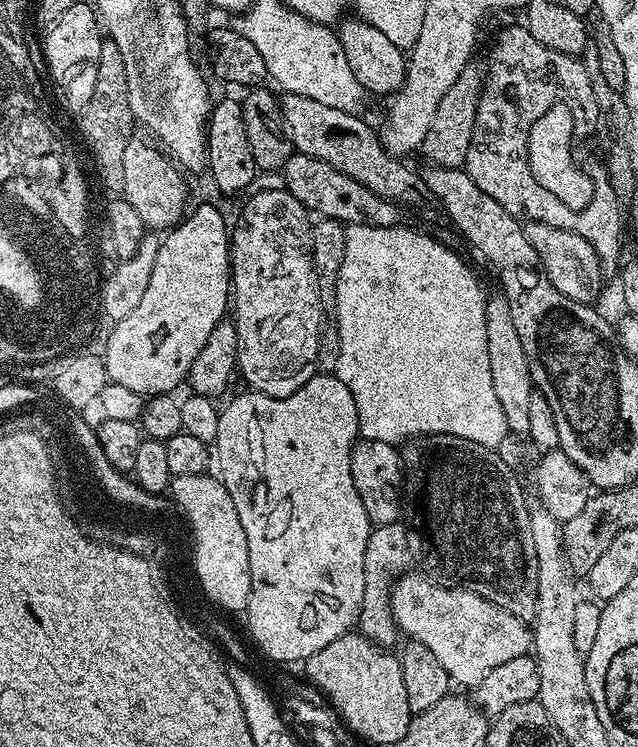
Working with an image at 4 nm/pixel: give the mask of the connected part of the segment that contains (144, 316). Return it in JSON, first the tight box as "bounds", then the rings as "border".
{"bounds":[102,204,230,398],"border":[[[200,204],[196,209],[194,208],[161,239],[160,249],[154,258],[154,270],[150,273],[150,283],[146,285],[146,295],[142,297],[141,304],[131,314],[126,314],[126,318],[113,323],[112,332],[106,337],[108,345],[102,349],[109,381],[118,386],[126,386],[129,390],[134,390],[145,398],[175,393],[177,391],[175,388],[187,381],[188,371],[194,366],[194,358],[198,358],[202,346],[206,346],[206,338],[210,338],[210,334],[214,334],[214,326],[218,326],[221,320],[225,319],[227,312],[224,311],[227,308],[229,311],[230,308],[230,224],[224,221],[223,214],[212,204]]]}

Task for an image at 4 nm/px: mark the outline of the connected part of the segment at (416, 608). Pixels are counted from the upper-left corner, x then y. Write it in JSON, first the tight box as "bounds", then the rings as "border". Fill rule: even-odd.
{"bounds":[391,574,532,686],"border":[[[405,574],[395,581],[391,598],[392,598],[392,616],[396,620],[397,629],[401,633],[408,635],[409,641],[421,644],[422,646],[430,646],[430,650],[437,656],[438,662],[442,662],[442,667],[446,669],[449,681],[460,684],[469,684],[475,686],[482,682],[482,678],[486,678],[486,674],[490,674],[490,670],[494,670],[498,666],[502,666],[506,662],[510,662],[510,658],[518,658],[519,656],[529,655],[532,647],[532,634],[529,625],[525,621],[520,620],[514,614],[510,614],[506,610],[502,610],[494,602],[490,602],[488,597],[473,592],[463,586],[451,586],[452,588],[439,588],[436,584],[431,584],[424,576],[412,576],[413,574]]]}

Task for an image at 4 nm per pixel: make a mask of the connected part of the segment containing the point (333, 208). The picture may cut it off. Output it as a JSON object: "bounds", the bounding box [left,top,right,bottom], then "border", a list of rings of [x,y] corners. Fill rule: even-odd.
{"bounds":[282,152,401,226],"border":[[[296,152],[284,163],[282,177],[284,176],[283,187],[294,196],[309,213],[326,220],[338,220],[347,226],[350,224],[369,224],[370,226],[399,225],[401,205],[395,204],[392,200],[382,198],[358,182],[350,178],[350,174],[342,174],[330,162],[322,162],[313,156],[307,156]]]}

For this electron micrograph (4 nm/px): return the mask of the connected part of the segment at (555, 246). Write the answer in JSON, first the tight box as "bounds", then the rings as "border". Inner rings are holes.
{"bounds":[524,220,606,304],"border":[[[537,220],[527,221],[524,224],[524,233],[530,246],[534,246],[534,250],[538,252],[540,267],[544,276],[550,278],[554,290],[558,290],[558,294],[566,294],[566,298],[574,298],[583,304],[592,304],[600,292],[600,283],[606,279],[606,273],[600,267],[600,259],[594,246],[590,246],[586,238],[570,230],[562,230],[558,226],[550,226]]]}

